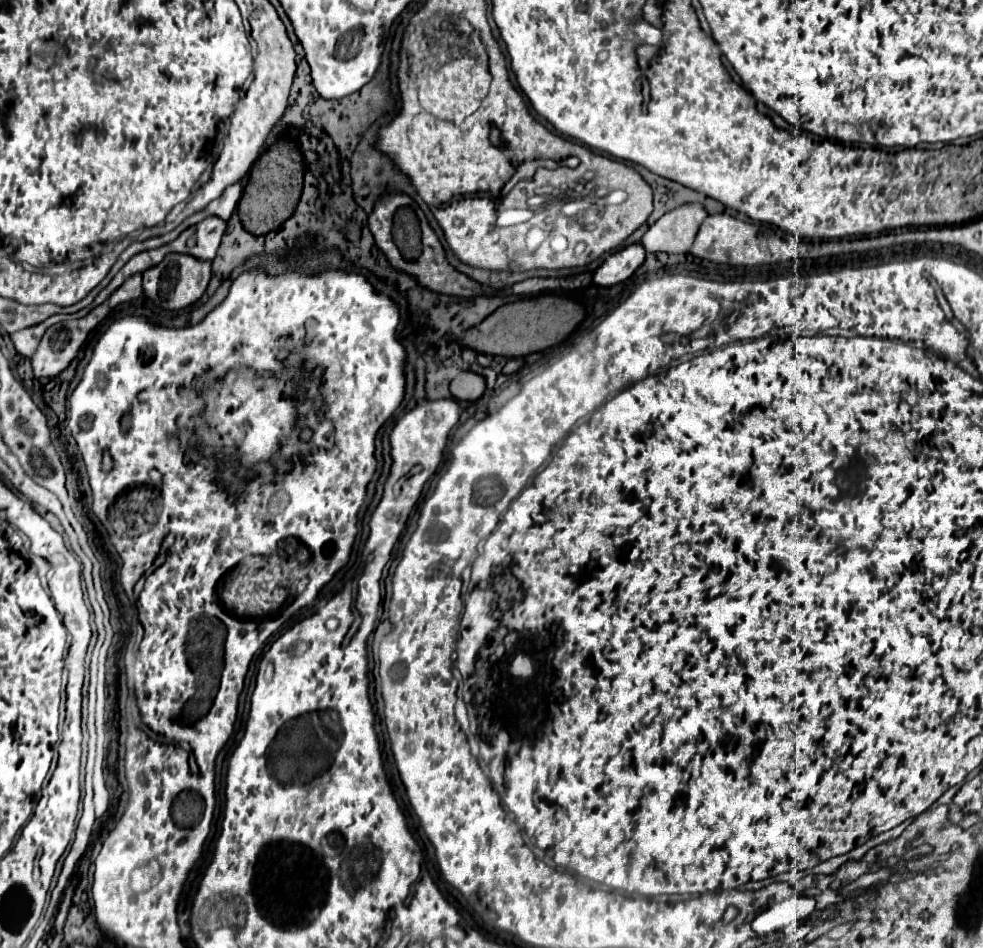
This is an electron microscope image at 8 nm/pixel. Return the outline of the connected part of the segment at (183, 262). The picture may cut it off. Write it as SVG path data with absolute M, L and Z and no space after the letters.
M170 252L166 258L148 268L144 272L144 294L154 300L154 304L164 306L166 310L176 310L176 308L186 308L188 304L194 304L206 290L208 282L212 276L212 262L210 260L198 260L190 254L180 254L180 252Z

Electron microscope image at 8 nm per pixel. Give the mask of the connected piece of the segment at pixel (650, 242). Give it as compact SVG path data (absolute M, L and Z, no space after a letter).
M682 204L652 224L642 236L642 244L648 252L688 252L706 216L704 204Z

